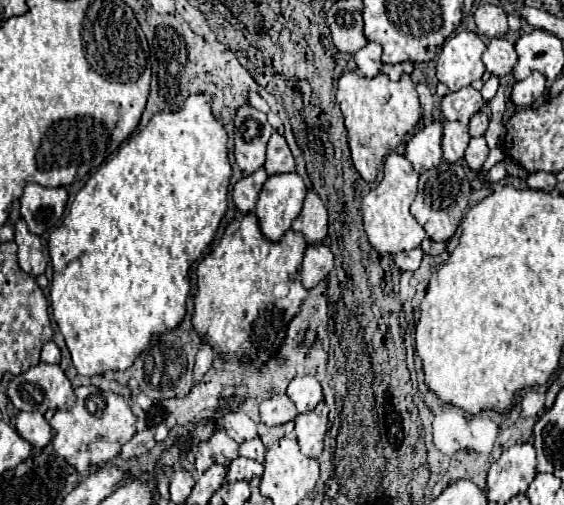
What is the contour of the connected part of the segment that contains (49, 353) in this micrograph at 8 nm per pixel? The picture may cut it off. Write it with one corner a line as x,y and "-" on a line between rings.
53,341
43,343
41,361
43,361
43,363
57,363
57,361
59,361
59,349
57,349
57,345
55,345

